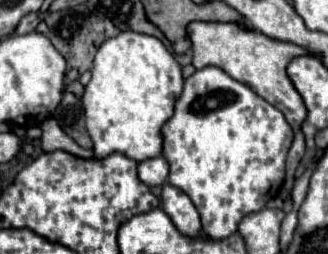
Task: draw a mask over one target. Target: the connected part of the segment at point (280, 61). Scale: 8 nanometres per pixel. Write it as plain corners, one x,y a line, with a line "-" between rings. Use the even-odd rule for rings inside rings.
191,22
187,26
187,34
191,38
191,48
193,48
193,66
195,68
205,68
205,66
219,66
221,70
225,70
231,78
243,82
245,86
249,86
255,94
259,94
263,100
267,100
269,104
273,104
275,108
279,108
287,122
291,124
295,138
293,144
289,148
286,160
286,178
283,190
280,194
282,200
286,200
291,196
291,191
295,182
295,171
297,164
303,160
305,156
305,138
301,134
301,124
305,120
305,104
301,100
301,96
297,94
297,90
293,88
291,80
287,78
287,64
295,58
295,56
303,56
307,54
305,48
291,44
291,42
281,42
281,40
273,40
257,30
247,30
241,28
237,22

